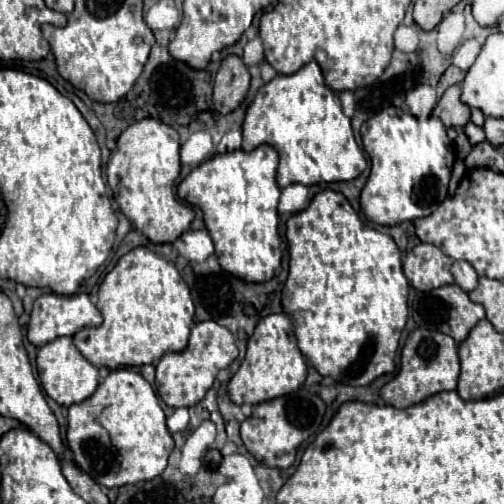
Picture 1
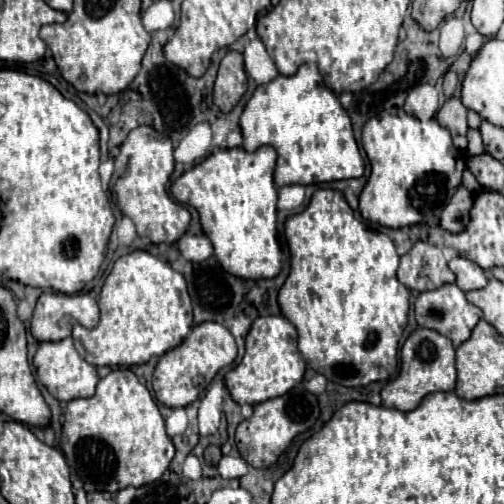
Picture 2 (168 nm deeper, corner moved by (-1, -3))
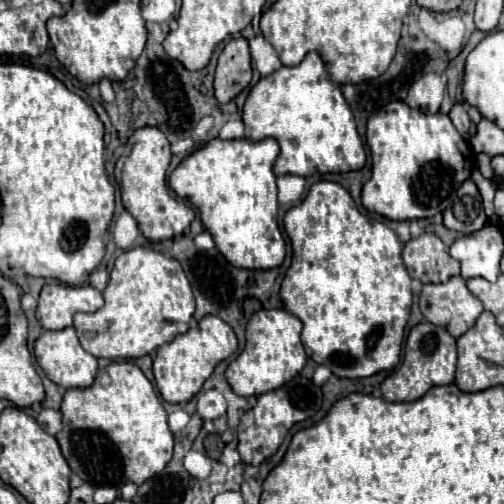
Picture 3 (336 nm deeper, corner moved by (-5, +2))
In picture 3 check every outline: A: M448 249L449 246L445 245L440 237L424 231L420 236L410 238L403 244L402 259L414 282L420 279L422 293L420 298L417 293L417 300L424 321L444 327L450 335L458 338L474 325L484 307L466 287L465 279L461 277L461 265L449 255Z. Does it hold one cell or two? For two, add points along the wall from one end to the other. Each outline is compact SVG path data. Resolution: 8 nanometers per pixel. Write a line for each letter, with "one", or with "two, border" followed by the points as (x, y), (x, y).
A: two, border (460, 275), (456, 274), (444, 282), (429, 282), (421, 285)

